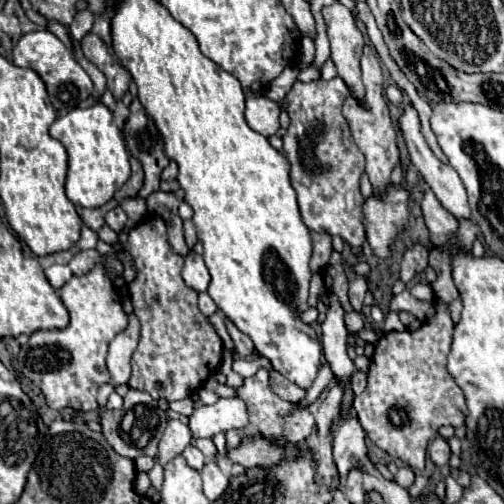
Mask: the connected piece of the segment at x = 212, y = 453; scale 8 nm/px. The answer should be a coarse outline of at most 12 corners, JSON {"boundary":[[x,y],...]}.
{"boundary":[[197,439],[197,445],[207,459],[217,457],[213,439]]}

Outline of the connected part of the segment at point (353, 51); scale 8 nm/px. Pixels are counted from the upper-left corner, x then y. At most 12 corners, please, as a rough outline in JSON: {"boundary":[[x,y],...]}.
{"boundary":[[347,7],[321,9],[331,59],[363,103],[359,59],[365,47]]}

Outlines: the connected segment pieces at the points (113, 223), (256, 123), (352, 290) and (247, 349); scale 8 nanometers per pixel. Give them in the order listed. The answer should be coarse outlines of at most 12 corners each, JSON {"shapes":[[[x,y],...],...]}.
{"shapes":[[[121,207],[105,215],[105,223],[113,231],[121,231],[127,215]],[[247,99],[245,121],[263,137],[277,133],[279,103]],[[353,277],[349,299],[355,311],[361,311],[367,293],[367,279]],[[225,317],[235,353],[247,357],[255,351],[253,341]]]}

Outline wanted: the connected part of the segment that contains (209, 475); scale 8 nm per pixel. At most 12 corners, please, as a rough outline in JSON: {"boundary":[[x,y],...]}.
{"boundary":[[215,461],[201,469],[203,491],[215,501],[229,485]]}

